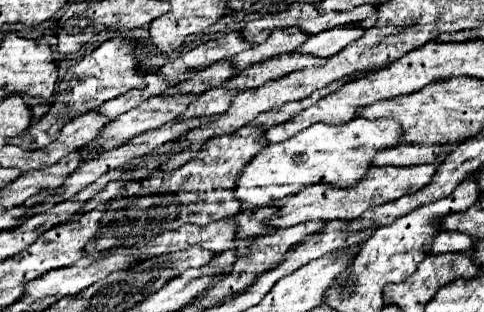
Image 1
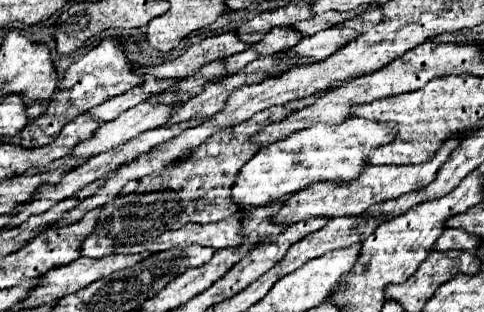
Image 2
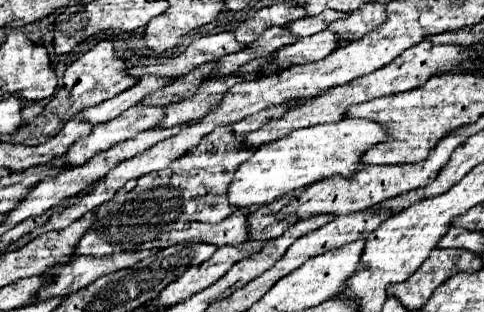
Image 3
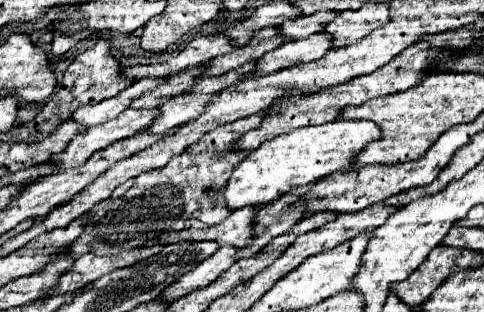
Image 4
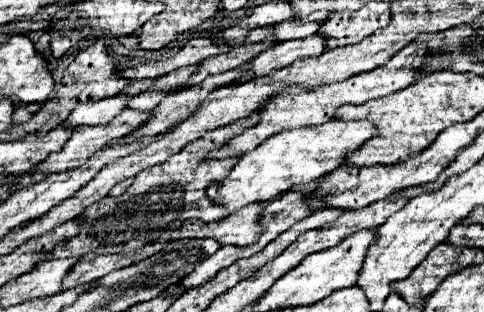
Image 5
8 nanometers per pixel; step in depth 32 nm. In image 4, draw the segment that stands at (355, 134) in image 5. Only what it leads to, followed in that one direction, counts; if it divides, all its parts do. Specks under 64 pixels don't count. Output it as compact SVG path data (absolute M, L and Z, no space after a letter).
M336 120L312 128L298 128L276 140L264 142L256 152L240 162L224 188L224 198L230 210L244 206L264 206L288 194L296 186L312 184L332 172L348 172L354 168L354 158L372 140L380 140L380 128L370 120Z

